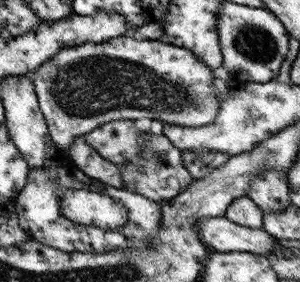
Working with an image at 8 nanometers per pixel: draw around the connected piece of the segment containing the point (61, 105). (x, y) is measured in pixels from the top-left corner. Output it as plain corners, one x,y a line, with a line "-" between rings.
124,34
107,42
85,42
79,46
59,48
59,52
32,70
32,83
39,110
48,127
48,137
64,152
75,137
90,133
100,124
114,120
149,118
174,125
209,126
218,109
216,92
212,88
216,78
211,72
191,50

